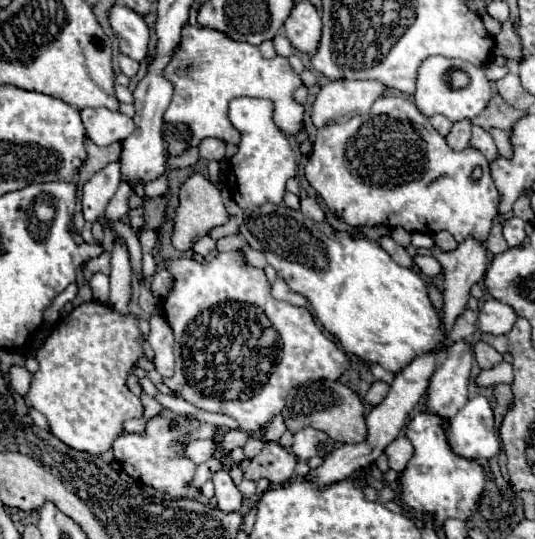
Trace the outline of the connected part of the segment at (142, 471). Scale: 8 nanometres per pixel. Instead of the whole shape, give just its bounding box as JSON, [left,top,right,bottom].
[114,409,202,499]

